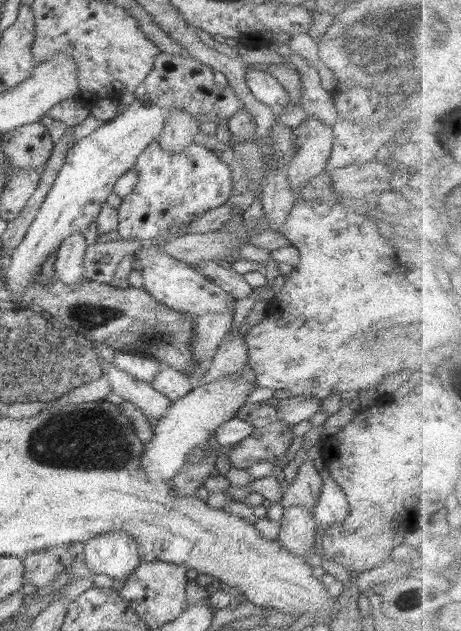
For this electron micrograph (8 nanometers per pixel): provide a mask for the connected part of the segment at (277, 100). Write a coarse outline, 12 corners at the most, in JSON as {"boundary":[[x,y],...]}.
{"boundary":[[246,67],[246,82],[259,102],[271,107],[293,101],[278,79]]}

